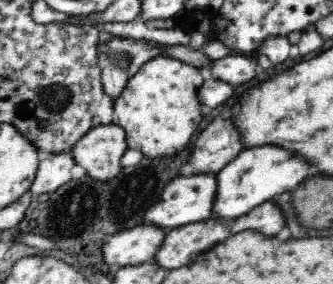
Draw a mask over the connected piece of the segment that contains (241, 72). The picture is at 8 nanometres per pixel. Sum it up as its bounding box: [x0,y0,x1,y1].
[206,53,258,84]

